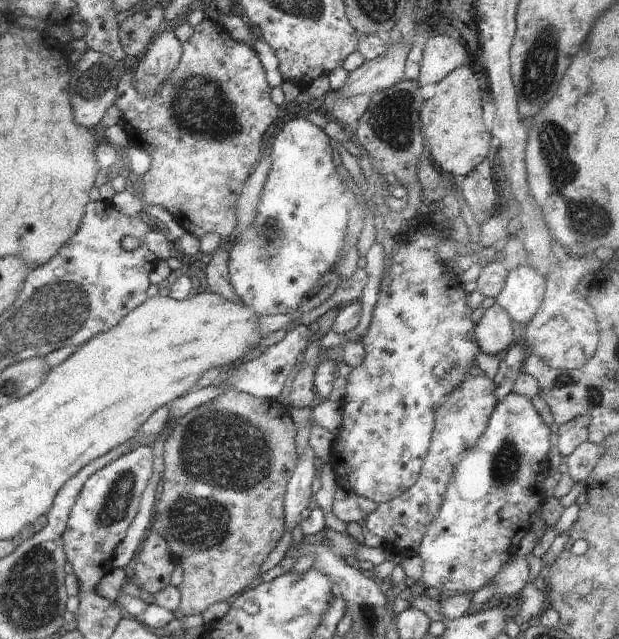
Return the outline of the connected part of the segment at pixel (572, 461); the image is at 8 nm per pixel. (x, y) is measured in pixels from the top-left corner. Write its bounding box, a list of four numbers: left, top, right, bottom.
[563,439,602,483]

